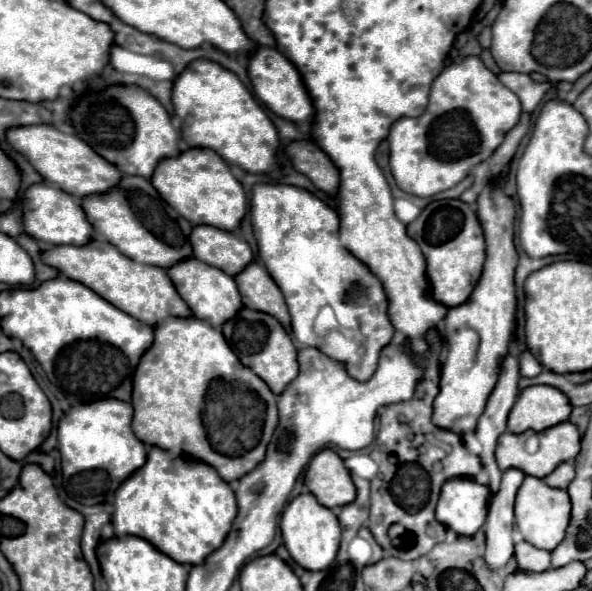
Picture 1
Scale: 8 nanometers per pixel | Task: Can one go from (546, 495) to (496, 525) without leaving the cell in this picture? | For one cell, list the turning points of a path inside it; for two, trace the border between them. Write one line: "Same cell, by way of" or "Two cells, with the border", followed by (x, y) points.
Two cells, with the border (516, 531), (514, 526), (514, 506), (517, 493), (520, 491), (521, 485), (524, 483), (526, 476)

